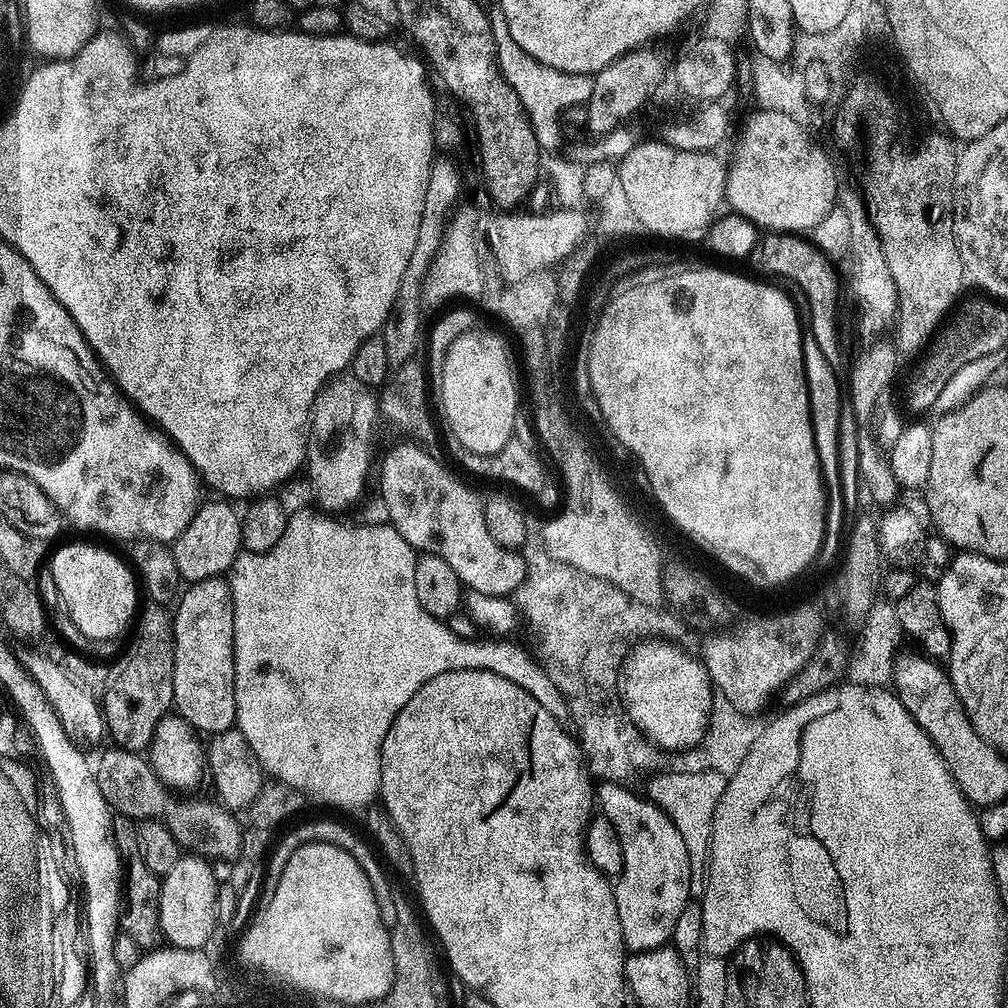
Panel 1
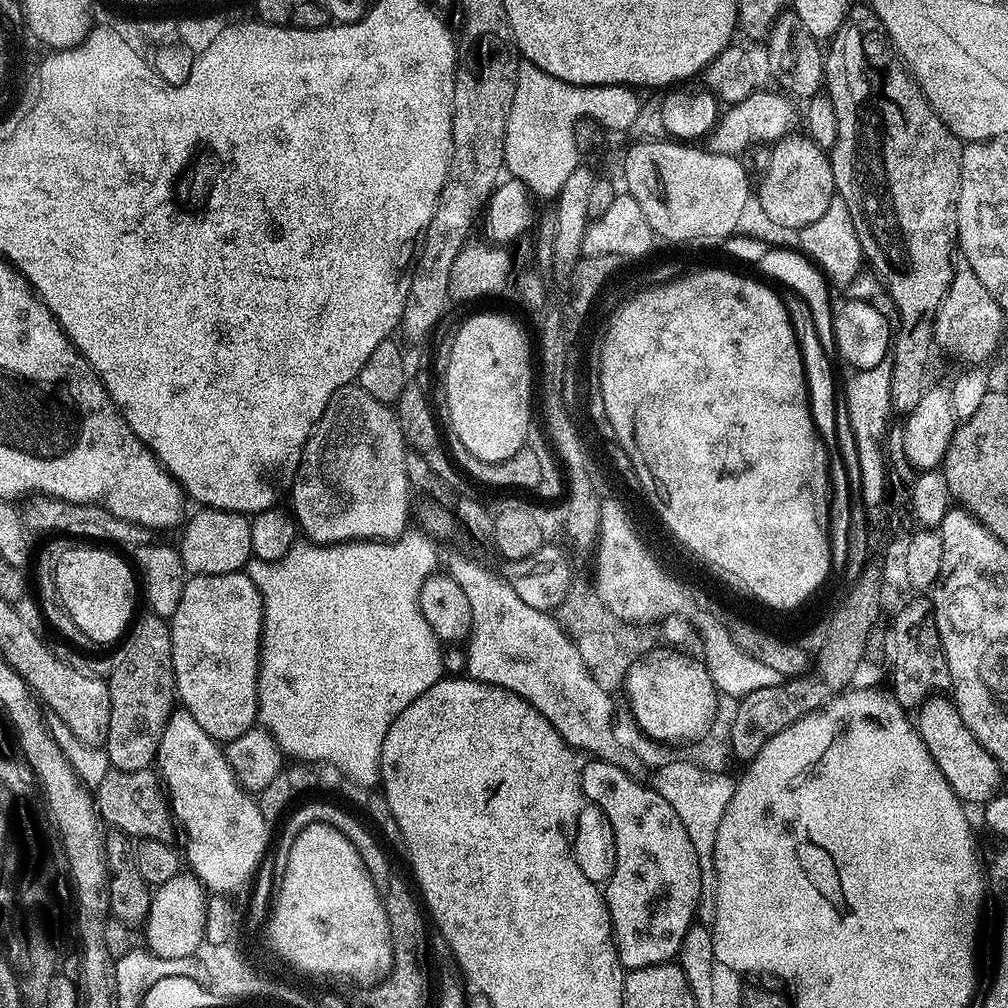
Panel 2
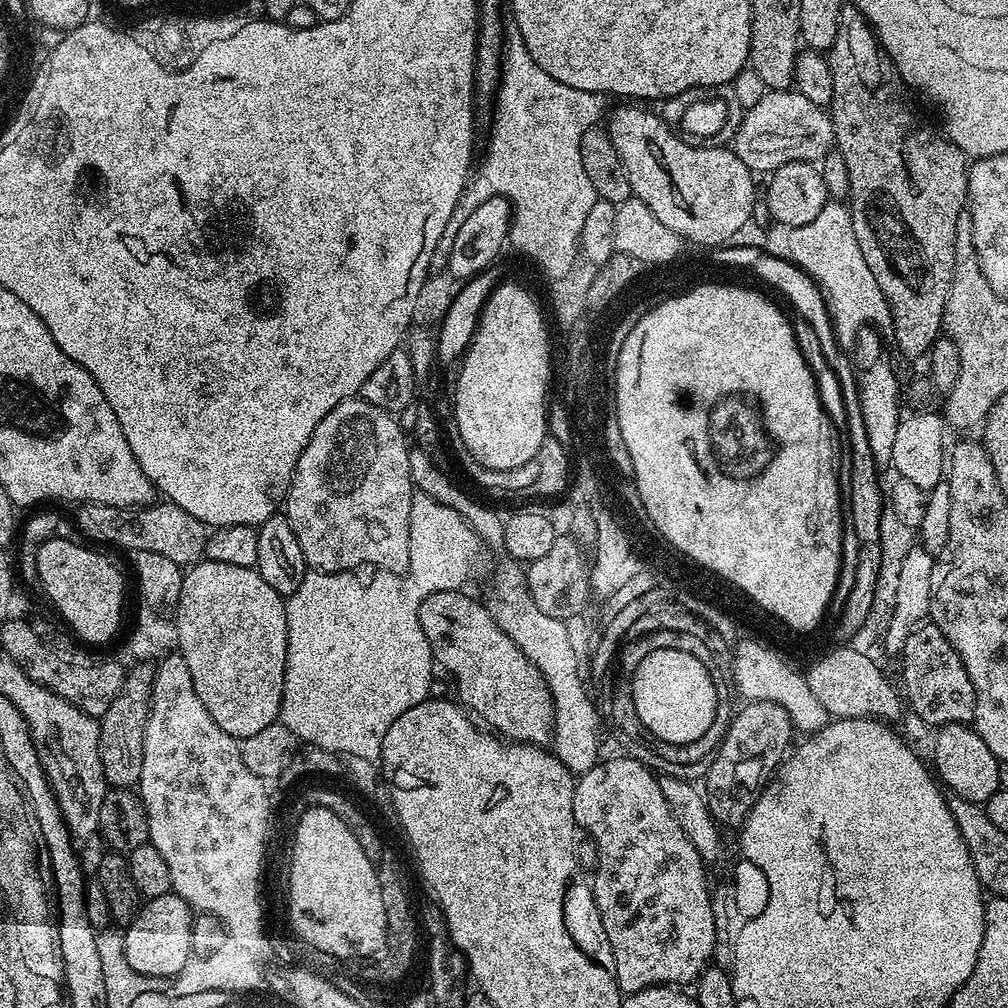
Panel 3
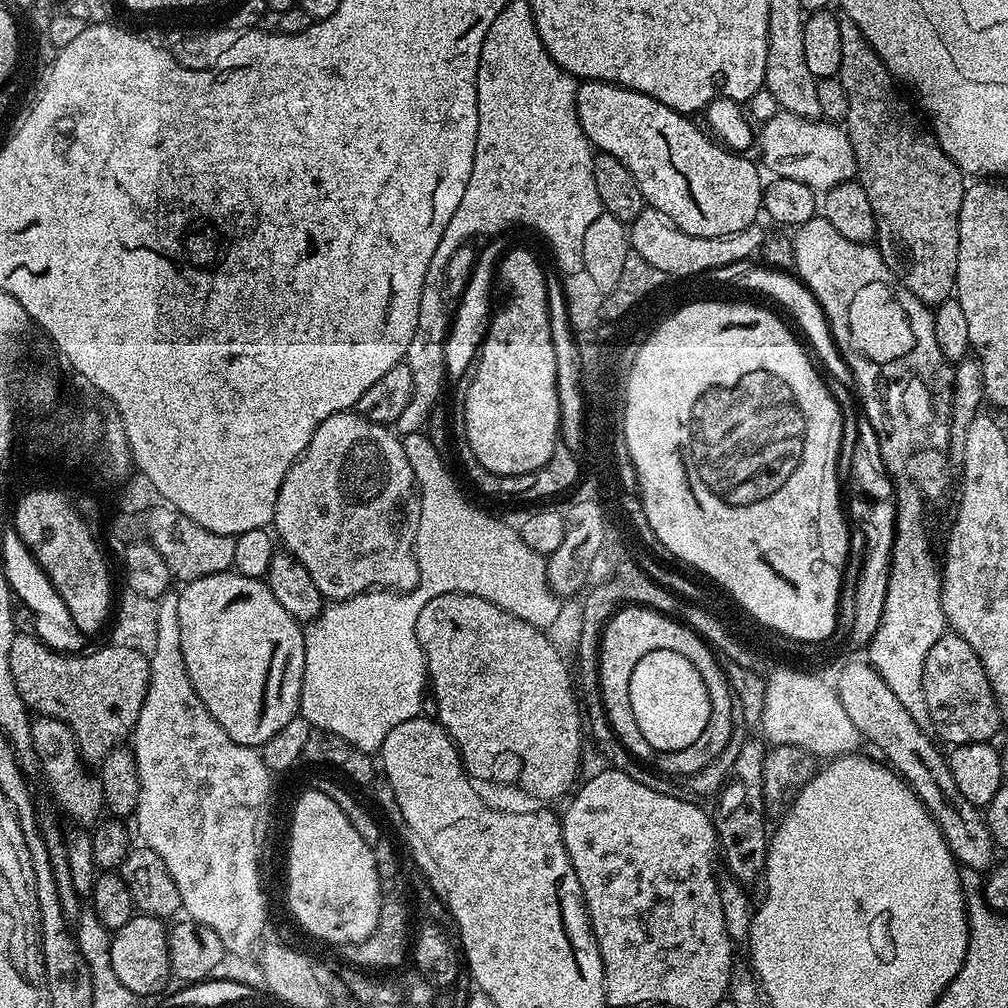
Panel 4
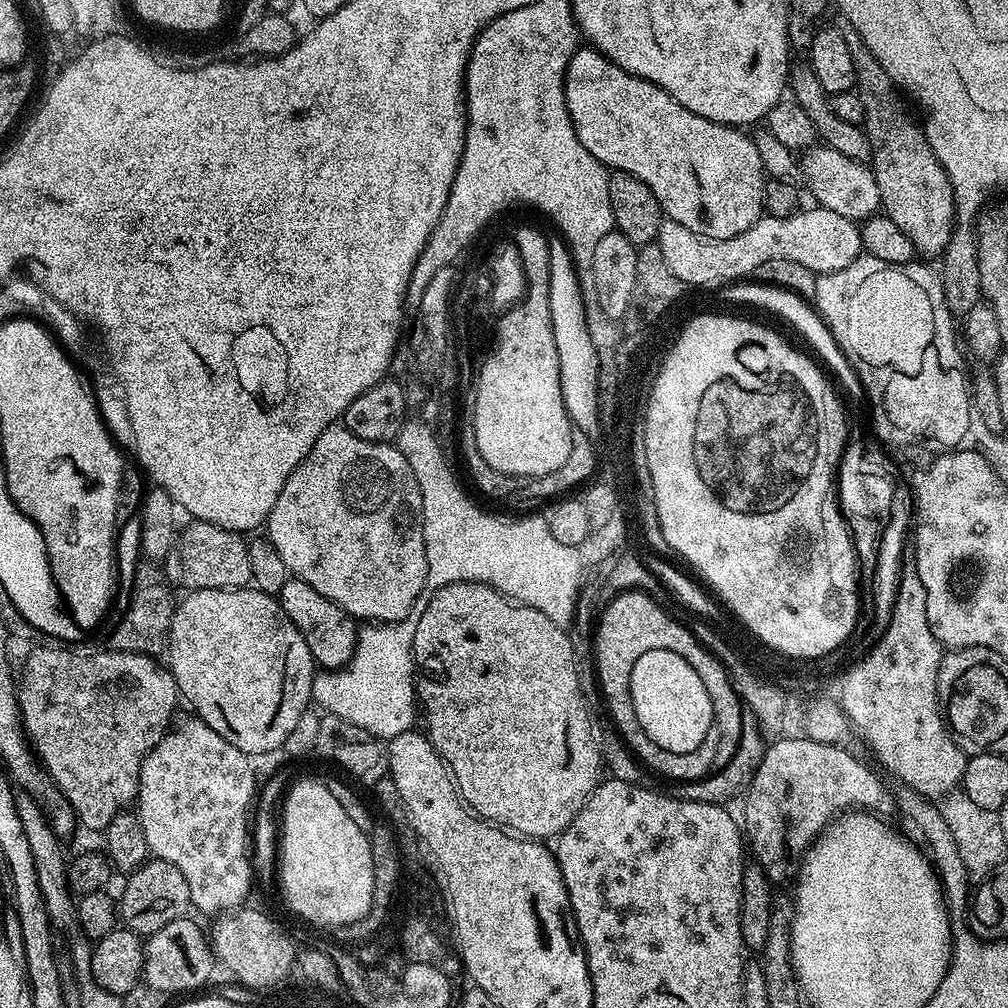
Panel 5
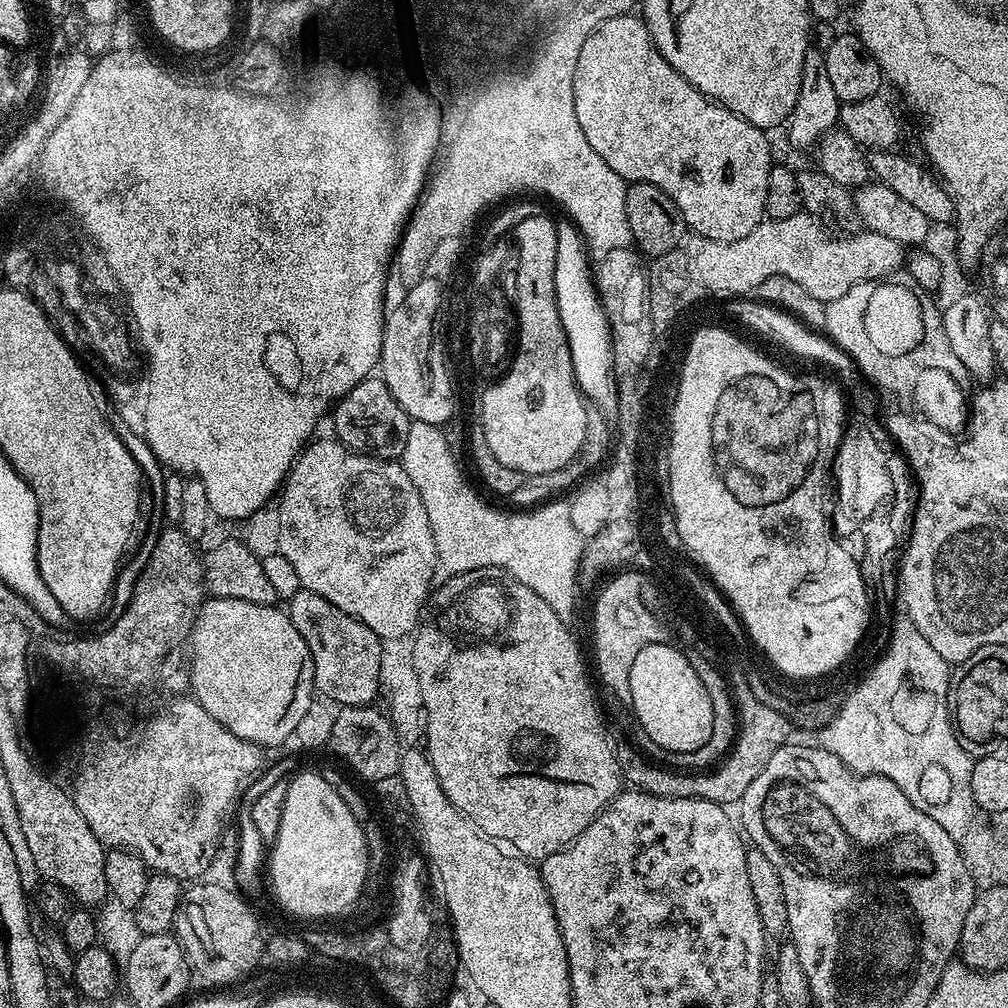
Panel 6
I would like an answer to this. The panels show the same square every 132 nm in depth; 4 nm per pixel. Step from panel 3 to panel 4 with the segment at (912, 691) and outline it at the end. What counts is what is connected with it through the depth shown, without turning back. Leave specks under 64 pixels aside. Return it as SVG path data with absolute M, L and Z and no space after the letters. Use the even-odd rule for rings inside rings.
M948 630L945 631L942 638L938 638L938 642L934 642L934 646L930 646L930 654L926 654L926 666L922 670L922 690L926 694L928 724L931 731L945 745L947 745L946 743L948 746L986 744L995 741L994 738L999 734L1000 727L1002 727L1000 707L996 704L996 695L990 686L990 678L986 678L986 670L978 658L978 654L974 654L970 642L966 642L966 638Z

